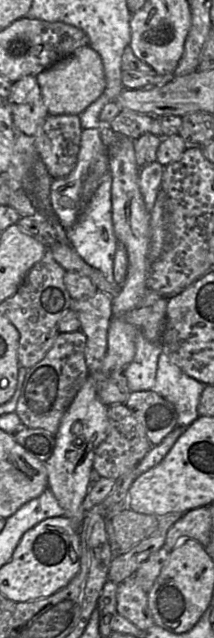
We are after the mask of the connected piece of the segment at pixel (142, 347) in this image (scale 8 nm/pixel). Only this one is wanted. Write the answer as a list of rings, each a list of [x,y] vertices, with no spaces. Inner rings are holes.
[[[139,329],[135,338],[134,358],[124,370],[131,392],[153,389],[161,353],[161,343],[150,342]]]

